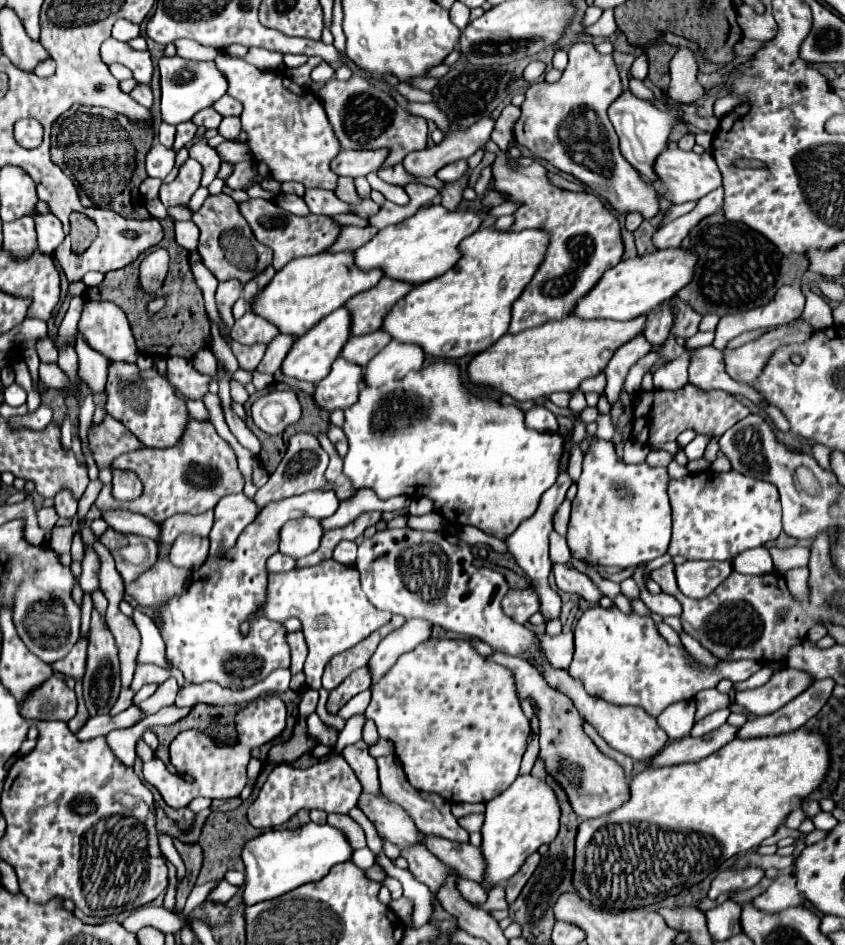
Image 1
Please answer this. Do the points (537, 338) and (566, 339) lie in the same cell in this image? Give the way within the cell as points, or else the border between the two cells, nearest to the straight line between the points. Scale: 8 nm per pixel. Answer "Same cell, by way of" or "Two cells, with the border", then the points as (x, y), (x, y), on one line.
Same cell, by way of (538, 337)

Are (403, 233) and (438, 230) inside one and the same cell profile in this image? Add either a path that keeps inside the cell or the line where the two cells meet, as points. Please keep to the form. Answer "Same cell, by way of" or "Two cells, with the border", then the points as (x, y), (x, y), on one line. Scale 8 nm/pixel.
Same cell, by way of (420, 225)

